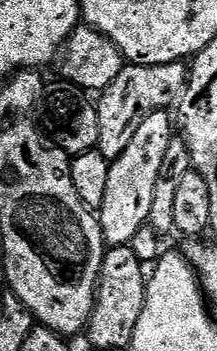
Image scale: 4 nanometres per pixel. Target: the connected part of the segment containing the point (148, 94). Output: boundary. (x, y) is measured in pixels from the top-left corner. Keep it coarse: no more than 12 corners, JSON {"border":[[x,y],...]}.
{"border":[[127,64],[101,90],[97,152],[115,161],[148,115],[169,110],[188,69]]}

